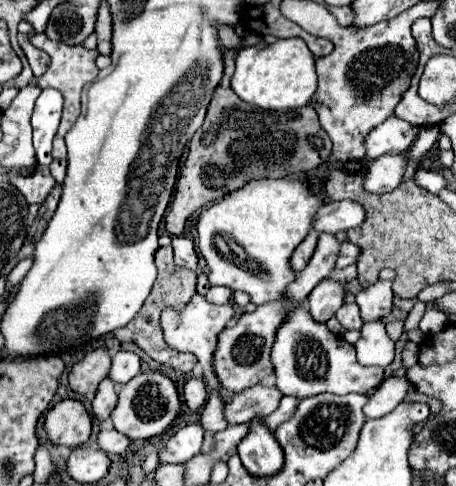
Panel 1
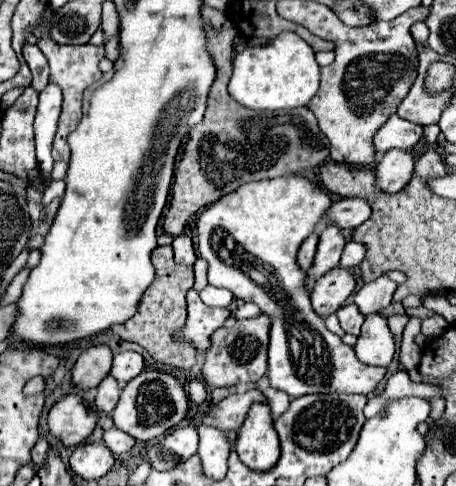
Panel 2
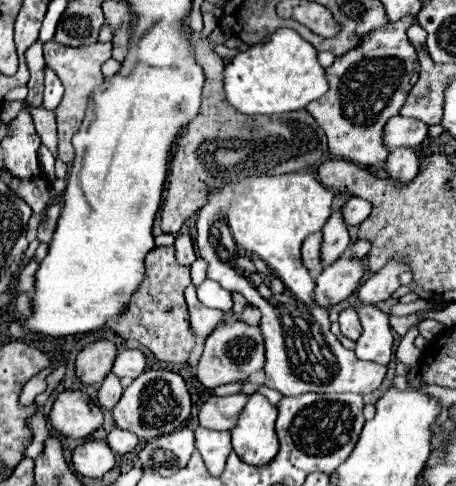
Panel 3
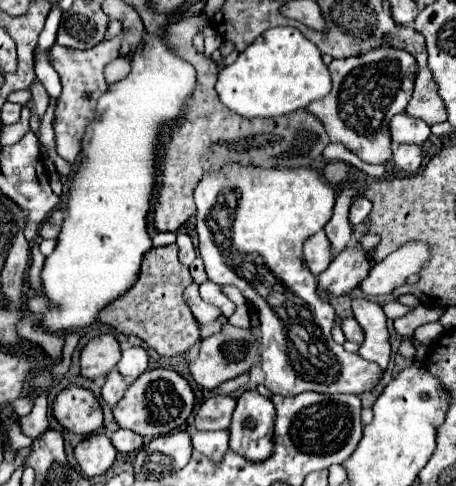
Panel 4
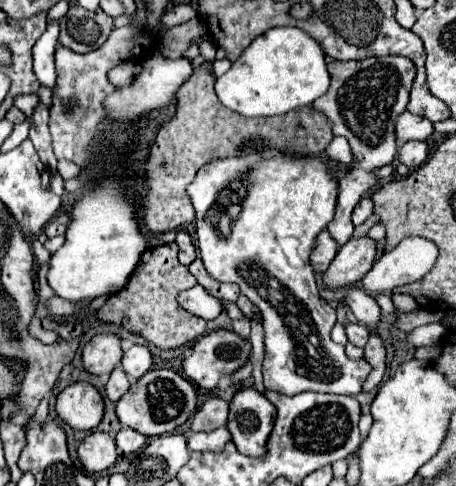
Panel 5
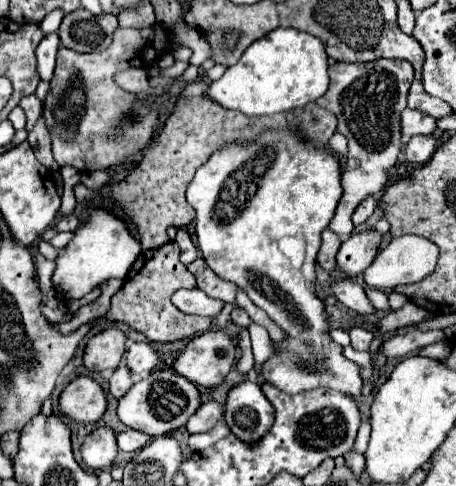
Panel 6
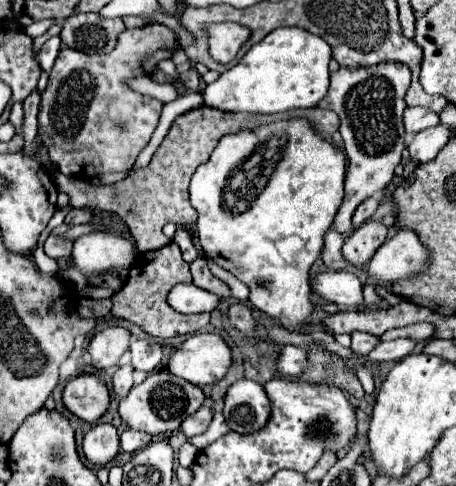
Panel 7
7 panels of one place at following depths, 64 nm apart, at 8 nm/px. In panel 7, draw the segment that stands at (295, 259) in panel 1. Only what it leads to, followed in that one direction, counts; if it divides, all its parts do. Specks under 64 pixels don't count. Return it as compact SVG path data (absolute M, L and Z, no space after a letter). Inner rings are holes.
M330 230L324 236L324 250L322 250L322 260L330 270L348 270L348 262L342 256L342 246L344 246L344 236L338 234L336 230Z

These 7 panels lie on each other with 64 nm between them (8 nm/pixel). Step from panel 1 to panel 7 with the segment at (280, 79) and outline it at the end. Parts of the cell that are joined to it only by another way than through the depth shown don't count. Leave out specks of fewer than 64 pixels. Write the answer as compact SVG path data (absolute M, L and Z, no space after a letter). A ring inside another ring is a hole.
M276 28L262 42L254 44L244 58L204 88L208 106L224 112L278 114L296 108L314 108L328 92L328 64L332 48L320 36L304 28Z

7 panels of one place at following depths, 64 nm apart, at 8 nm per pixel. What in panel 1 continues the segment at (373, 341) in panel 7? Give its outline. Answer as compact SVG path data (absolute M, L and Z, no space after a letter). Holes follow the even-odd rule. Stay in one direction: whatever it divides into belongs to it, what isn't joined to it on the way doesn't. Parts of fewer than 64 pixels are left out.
M346 302L342 304L342 308L336 312L338 322L344 326L344 330L360 330L362 328L362 320L360 320L360 310L356 302Z

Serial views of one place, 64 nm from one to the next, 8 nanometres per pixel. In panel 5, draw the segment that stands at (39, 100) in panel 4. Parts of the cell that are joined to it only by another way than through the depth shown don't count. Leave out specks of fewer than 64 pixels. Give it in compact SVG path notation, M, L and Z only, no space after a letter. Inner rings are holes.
M38 104L38 110L34 110L34 118L30 126L30 140L42 164L48 166L52 172L56 172L56 156L52 152L52 140L50 140L50 130L48 130L48 110L42 104Z

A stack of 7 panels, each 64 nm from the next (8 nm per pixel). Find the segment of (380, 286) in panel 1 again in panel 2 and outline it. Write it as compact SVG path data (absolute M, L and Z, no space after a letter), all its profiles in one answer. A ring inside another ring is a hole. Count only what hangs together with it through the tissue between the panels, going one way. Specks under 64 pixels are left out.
M382 274L380 278L366 282L356 294L354 294L354 302L360 308L362 314L370 314L370 312L380 312L382 308L386 308L392 302L392 294L396 290L396 282L390 280L386 274Z

